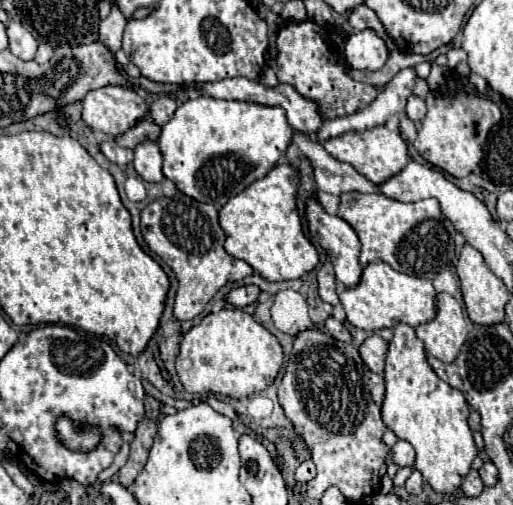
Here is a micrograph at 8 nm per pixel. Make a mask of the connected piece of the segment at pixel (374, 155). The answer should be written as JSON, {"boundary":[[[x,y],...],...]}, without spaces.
{"boundary":[[[385,125],[365,129],[365,131],[347,131],[347,133],[339,135],[339,137],[331,137],[331,139],[323,141],[323,147],[335,159],[353,165],[371,183],[383,183],[385,179],[393,177],[395,173],[399,173],[409,163],[407,141],[403,139],[401,133],[389,131]]]}

